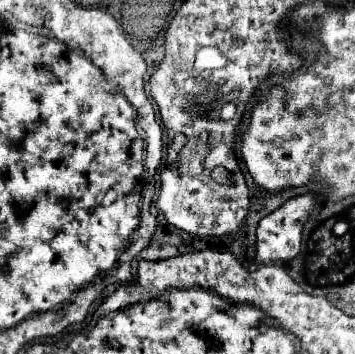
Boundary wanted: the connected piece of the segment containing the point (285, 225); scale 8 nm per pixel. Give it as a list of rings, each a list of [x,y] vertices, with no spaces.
[[[305,194],[305,196],[297,196],[287,200],[281,208],[277,208],[275,212],[271,212],[269,216],[265,216],[259,226],[257,226],[257,252],[255,252],[255,262],[289,262],[299,254],[299,242],[301,242],[301,230],[305,220],[309,218],[311,208],[315,206],[315,196],[313,194]]]

